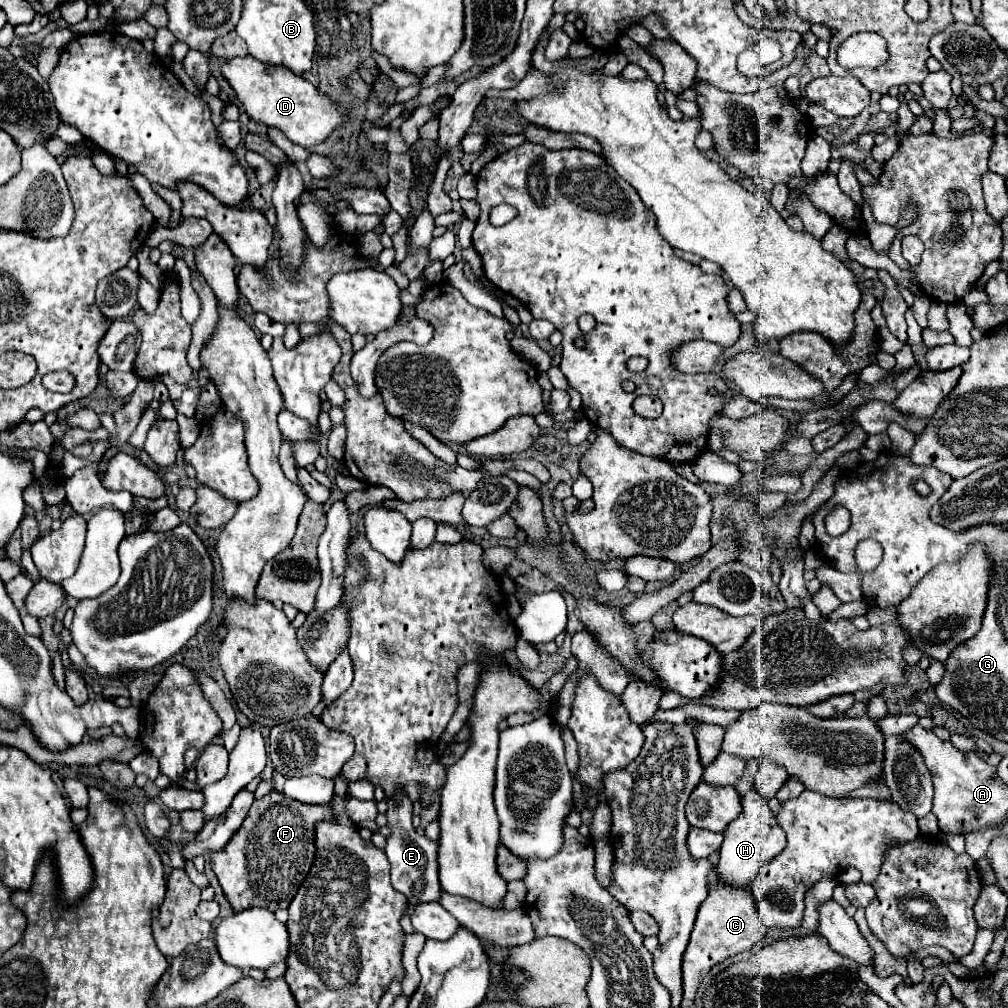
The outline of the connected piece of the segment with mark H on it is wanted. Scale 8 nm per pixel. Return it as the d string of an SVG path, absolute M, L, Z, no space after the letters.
M751 787L751 791L741 799L741 805L743 805L741 815L735 821L731 821L729 827L725 829L725 841L721 845L721 859L717 871L723 881L733 883L737 887L747 887L755 879L759 869L783 851L785 835L783 829L777 825L775 815L767 805L767 799L759 795L755 787Z

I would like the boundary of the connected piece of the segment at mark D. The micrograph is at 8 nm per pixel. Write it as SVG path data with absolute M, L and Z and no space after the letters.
M247 55L223 61L219 71L235 91L237 99L243 103L249 119L279 129L287 139L301 147L311 147L325 141L327 135L331 135L335 127L343 123L343 115L327 97L323 97L309 81L297 77L285 67L269 67Z

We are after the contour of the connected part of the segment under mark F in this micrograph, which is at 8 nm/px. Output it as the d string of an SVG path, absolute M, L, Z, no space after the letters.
M279 791L255 799L235 839L223 851L211 851L209 855L211 869L233 911L249 907L267 907L269 911L287 909L315 861L315 823L331 819L335 819L331 805L299 803Z

